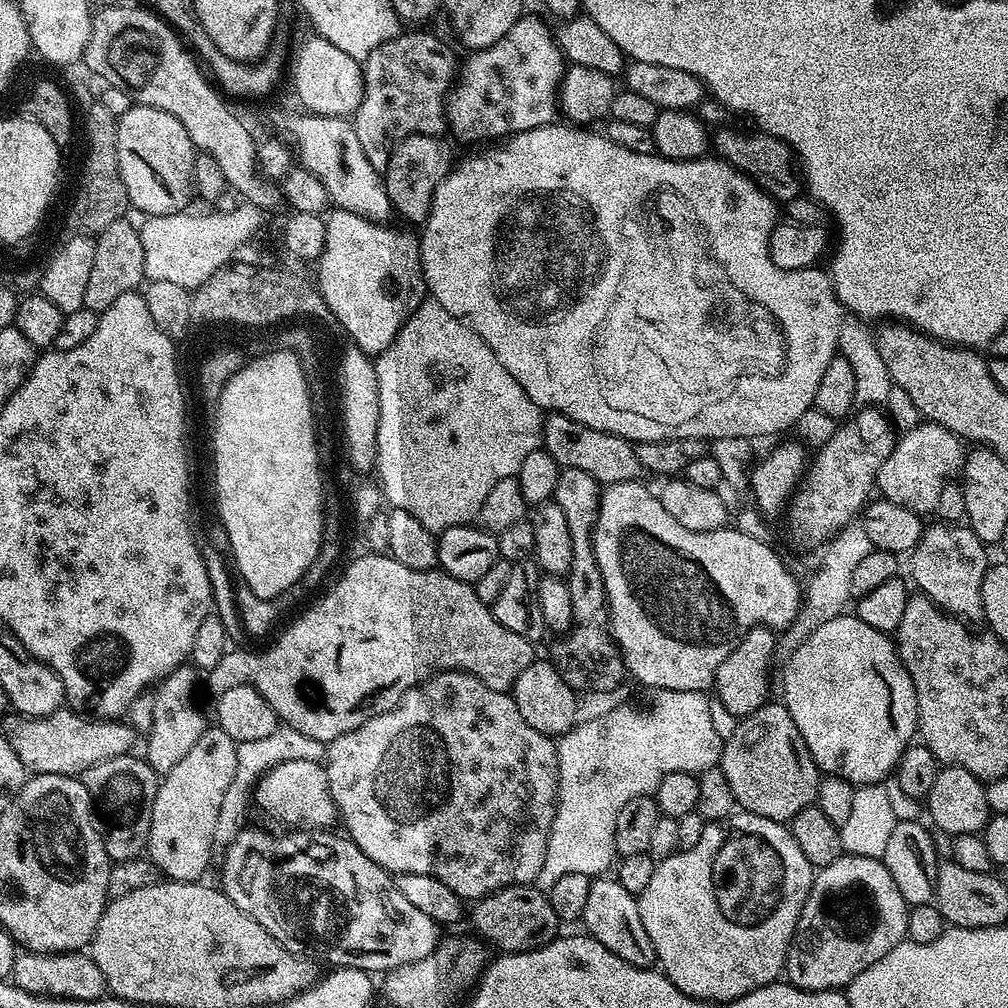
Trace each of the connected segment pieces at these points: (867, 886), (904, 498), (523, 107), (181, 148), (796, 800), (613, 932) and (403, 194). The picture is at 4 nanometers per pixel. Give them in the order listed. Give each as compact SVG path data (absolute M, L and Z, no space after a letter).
M842 854L830 866L819 869L812 877L812 889L802 906L794 938L788 947L783 975L787 983L811 992L831 992L847 989L848 983L866 966L874 966L882 954L890 954L908 935L908 913L910 906L902 898L890 870L883 860Z
M921 422L897 439L896 449L882 462L882 470L876 476L876 488L883 499L906 506L911 512L935 513L944 487L961 475L965 455L959 436L937 424Z
M524 14L518 19L510 30L498 39L498 42L494 42L493 45L486 46L484 49L478 49L471 53L472 56L468 61L461 63L458 68L458 75L455 84L452 85L452 90L448 94L448 128L450 132L453 132L458 139L464 144L476 144L479 140L488 140L484 142L500 142L509 136L516 136L519 132L525 132L526 130L534 130L535 128L541 128L547 124L553 123L558 116L558 93L560 91L560 83L564 77L564 69L566 67L566 61L563 52L561 52L559 46L556 45L556 37L553 29L548 29L549 21L547 19L539 20L536 16L529 16Z
M136 104L118 118L118 166L122 182L128 191L129 205L144 212L145 217L174 214L189 207L188 199L193 199L194 196L192 171L196 165L197 155L196 149L192 147L190 134L186 134L186 126L182 126L182 122L174 118L174 114L166 114L166 110Z
M769 702L737 724L729 736L727 733L718 765L730 782L730 790L734 790L737 805L762 818L792 821L798 810L815 801L822 775L802 734L798 734L798 726L794 726L794 718L783 703Z
M614 878L593 879L590 894L586 897L586 910L582 917L587 935L593 936L606 950L618 954L622 962L630 962L630 966L651 968L657 963L654 942L650 942L650 934L646 934L646 926L642 926L642 914L638 914L638 899L625 890Z
M411 136L398 142L390 154L388 168L382 174L386 194L395 215L405 216L410 223L416 224L412 226L423 225L427 220L438 186L454 167L452 152L446 141L447 139L438 136Z

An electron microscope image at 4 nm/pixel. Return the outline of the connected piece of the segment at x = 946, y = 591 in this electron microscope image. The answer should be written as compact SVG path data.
M935 523L925 527L922 538L910 553L911 583L916 583L920 587L917 589L949 616L965 622L983 621L982 578L990 567L989 549L967 525Z

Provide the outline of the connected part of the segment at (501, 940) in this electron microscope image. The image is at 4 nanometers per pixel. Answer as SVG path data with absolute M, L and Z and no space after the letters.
M511 884L482 897L471 905L470 920L471 916L472 932L485 945L500 948L496 950L504 954L541 948L543 944L557 939L561 931L559 928L562 928L562 922L554 914L554 906L550 906L547 895L532 884Z

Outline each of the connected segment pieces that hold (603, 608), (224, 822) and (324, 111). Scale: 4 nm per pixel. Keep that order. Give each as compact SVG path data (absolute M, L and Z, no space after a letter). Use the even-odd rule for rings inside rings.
M561 468L558 474L554 501L566 514L574 546L574 562L566 577L573 606L573 620L566 635L557 639L560 641L553 646L550 659L558 674L562 674L562 682L566 682L566 686L573 688L577 694L612 692L626 680L624 659L612 636L612 627L608 625L608 595L592 549L592 531L598 518L601 491L601 484L583 470Z
M278 728L274 734L252 742L236 745L238 763L235 766L235 776L230 787L222 798L221 809L218 810L217 821L214 824L214 842L212 843L212 858L215 863L223 863L224 856L232 842L237 840L238 834L247 825L248 804L250 808L250 795L255 789L257 781L261 779L274 766L282 762L314 761L321 763L326 756L326 746L317 739L309 738L304 734L289 728Z
M315 34L309 35L309 40L301 46L300 49L295 49L294 55L290 60L290 76L292 72L292 88L296 91L296 96L300 99L300 104L305 113L311 114L313 116L342 116L345 118L351 117L358 110L358 106L362 102L362 94L364 93L364 70L361 61L350 58L350 54L345 54L343 50L338 50L338 46L333 46L332 43L326 38L317 36Z

